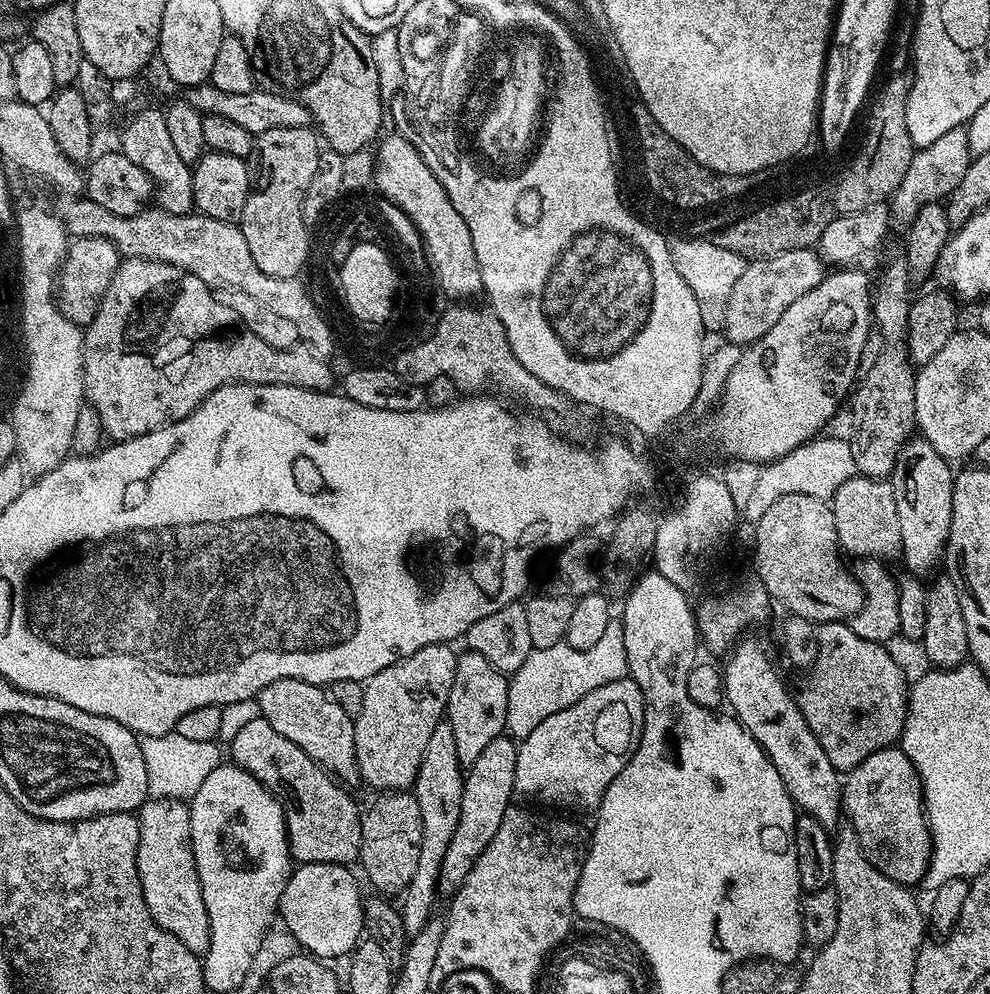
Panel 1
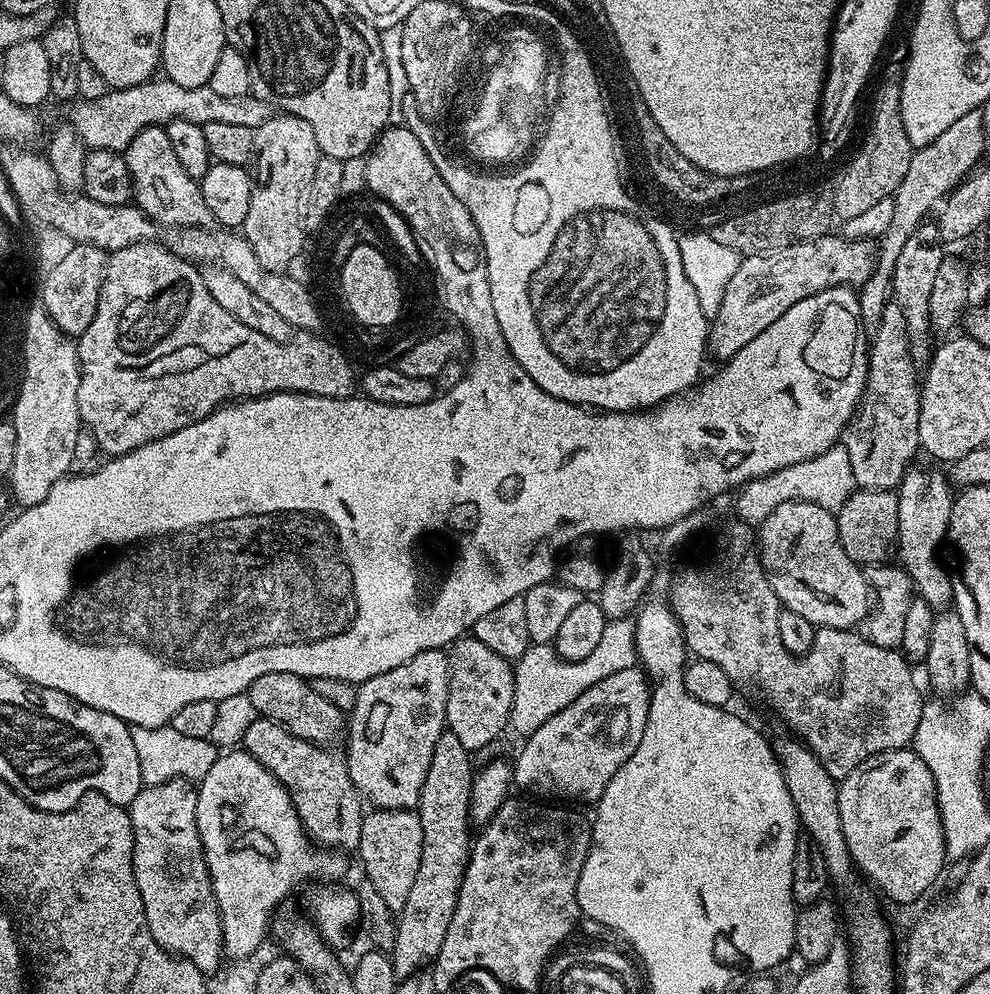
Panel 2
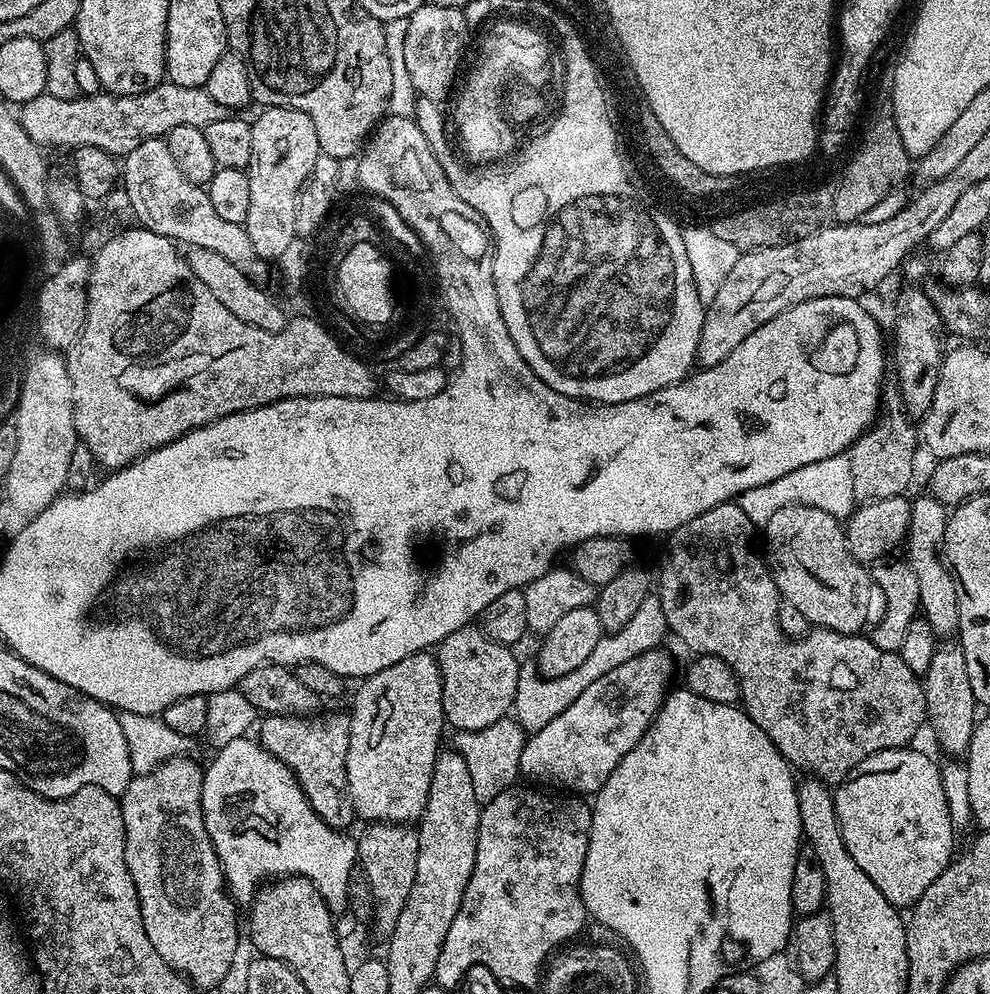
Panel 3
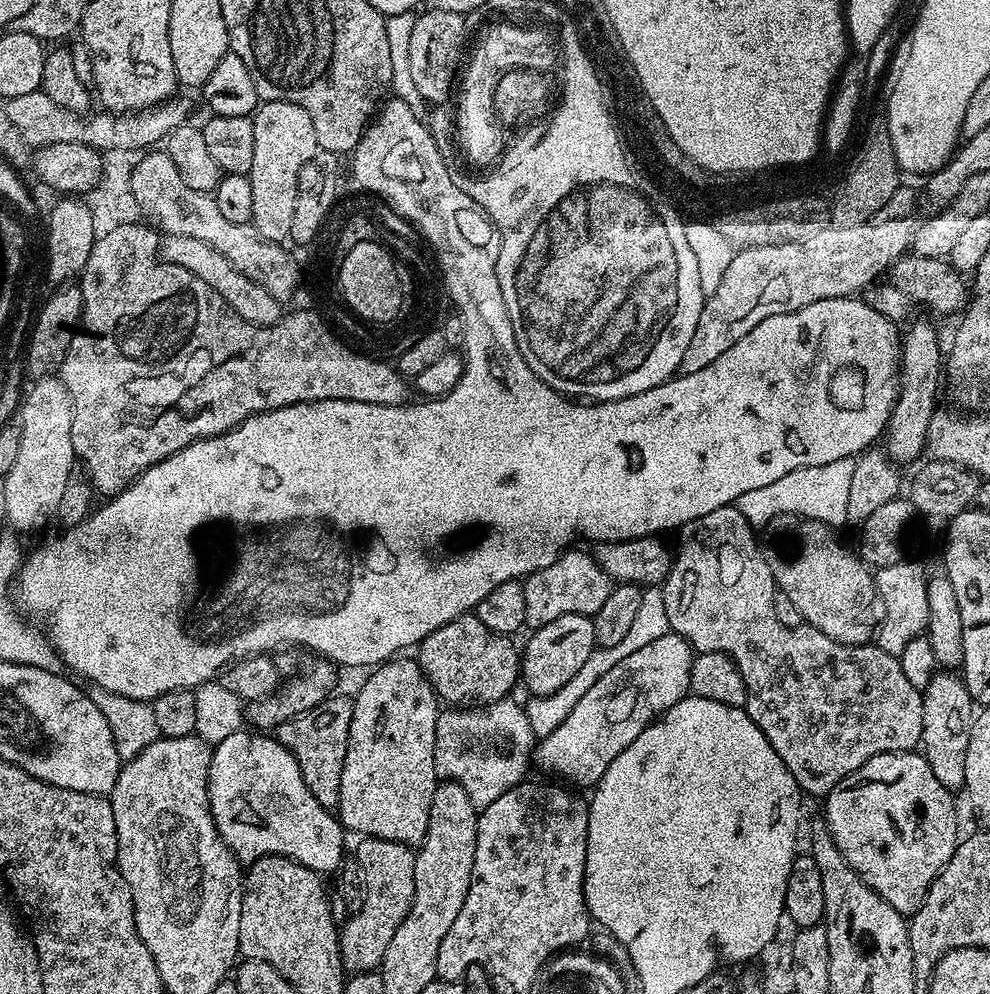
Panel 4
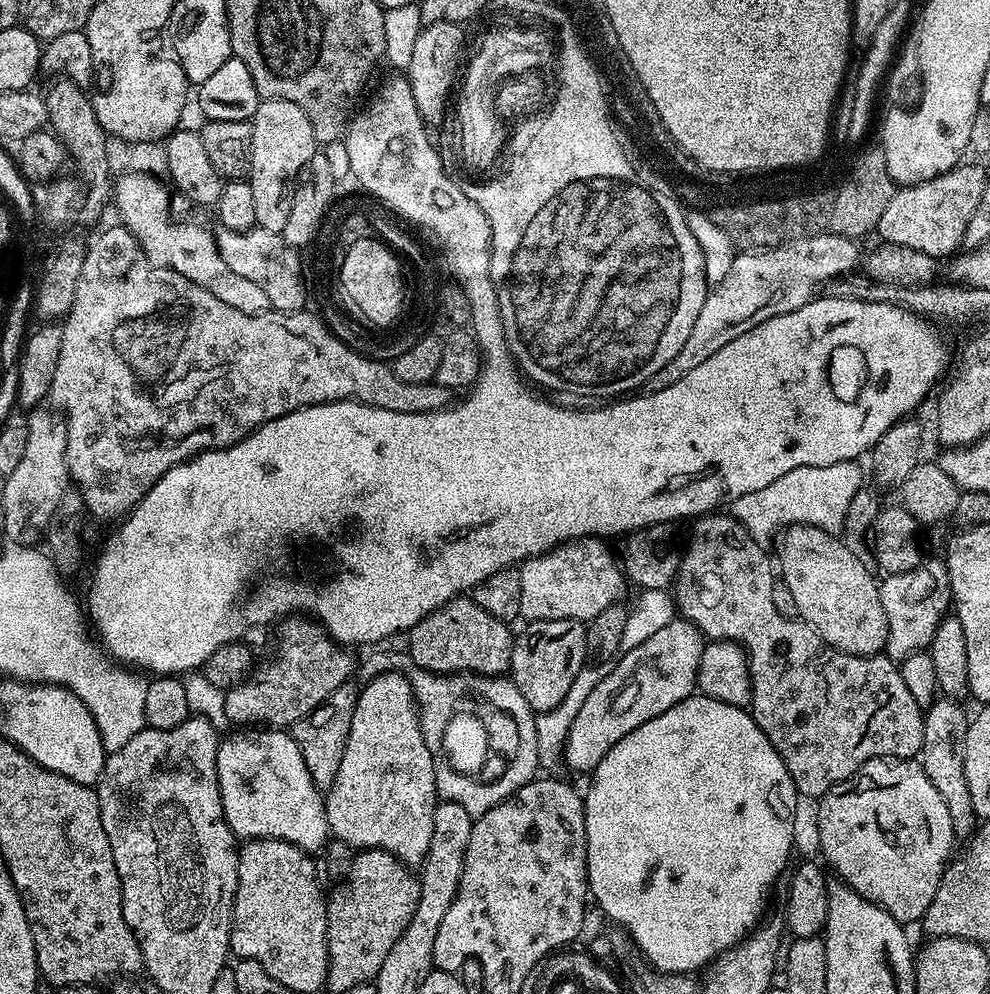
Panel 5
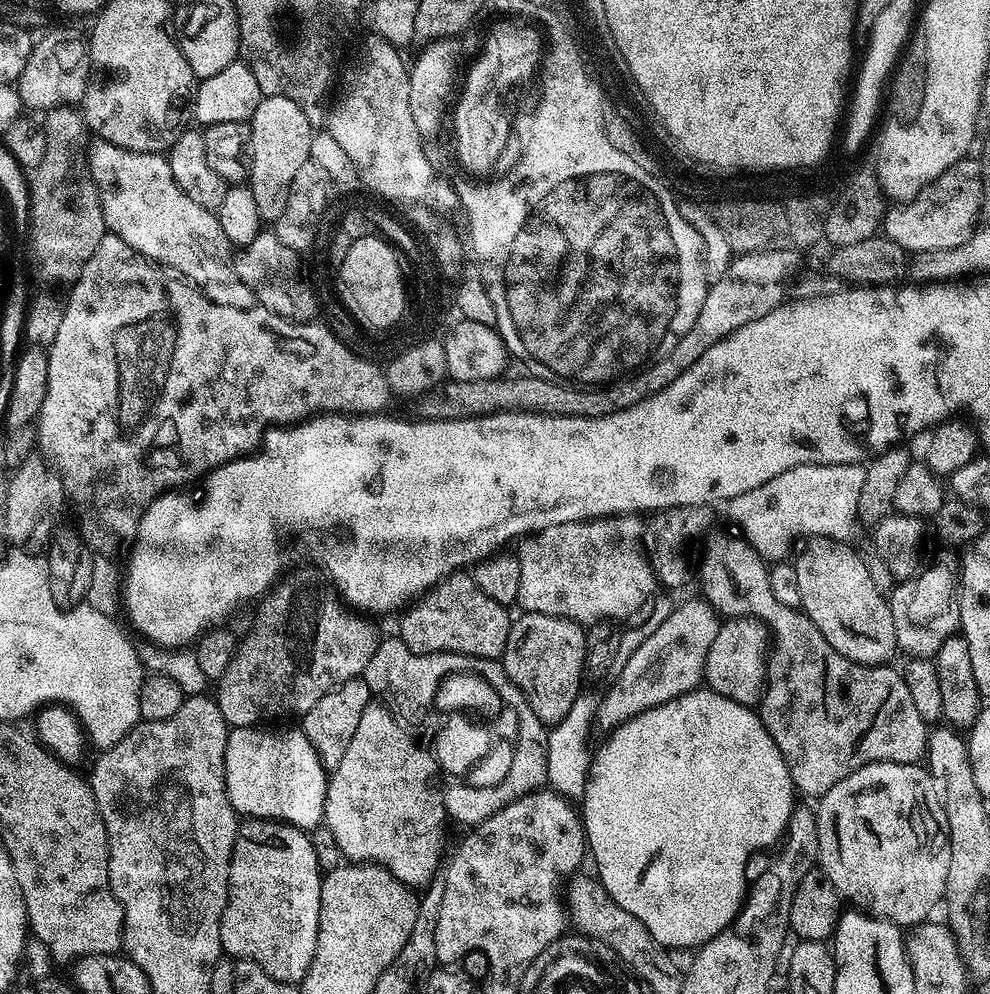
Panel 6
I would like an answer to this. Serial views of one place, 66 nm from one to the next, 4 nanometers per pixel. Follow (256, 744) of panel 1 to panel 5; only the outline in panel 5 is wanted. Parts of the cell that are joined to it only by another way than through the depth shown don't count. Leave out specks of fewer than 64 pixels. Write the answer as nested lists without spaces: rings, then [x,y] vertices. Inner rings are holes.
[[[349,682],[334,690],[330,698],[326,698],[316,709],[290,728],[294,742],[298,742],[298,750],[302,750],[306,770],[310,770],[310,778],[321,790],[332,788],[334,778],[338,778],[338,766],[342,762],[343,752],[346,751],[346,738],[350,738],[350,722],[356,709],[358,688],[354,684]]]

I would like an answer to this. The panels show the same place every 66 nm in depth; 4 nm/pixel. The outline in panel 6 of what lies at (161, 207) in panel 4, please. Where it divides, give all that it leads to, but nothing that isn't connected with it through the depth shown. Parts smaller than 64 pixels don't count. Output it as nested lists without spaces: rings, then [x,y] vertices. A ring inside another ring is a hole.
[[[261,230],[258,238],[250,242],[235,253],[234,263],[238,278],[250,286],[250,290],[256,292],[256,299],[259,307],[270,310],[287,320],[311,321],[317,315],[313,309],[313,298],[309,296],[313,285],[307,287],[301,283],[301,275],[297,275],[298,269],[302,267],[302,260],[290,246],[278,239],[275,231]]]

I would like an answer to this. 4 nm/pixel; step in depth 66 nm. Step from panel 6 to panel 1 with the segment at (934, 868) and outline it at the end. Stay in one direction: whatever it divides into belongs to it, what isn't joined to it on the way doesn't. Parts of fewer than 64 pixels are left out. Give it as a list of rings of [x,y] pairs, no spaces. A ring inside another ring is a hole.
[[[899,747],[883,748],[847,773],[842,784],[842,812],[858,834],[866,858],[886,878],[905,886],[921,883],[932,857],[932,831],[924,815],[920,779]]]

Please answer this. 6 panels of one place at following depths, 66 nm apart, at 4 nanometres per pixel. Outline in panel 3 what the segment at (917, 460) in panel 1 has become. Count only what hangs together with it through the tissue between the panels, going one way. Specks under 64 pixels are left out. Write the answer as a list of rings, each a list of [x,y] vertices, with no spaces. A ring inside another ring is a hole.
[[[923,494],[911,501],[910,520],[907,529],[906,562],[910,570],[918,578],[920,587],[920,612],[934,626],[934,634],[938,638],[952,638],[960,631],[960,607],[958,606],[958,590],[952,571],[944,563],[942,549],[944,531],[948,525],[949,509],[940,504],[931,494]]]

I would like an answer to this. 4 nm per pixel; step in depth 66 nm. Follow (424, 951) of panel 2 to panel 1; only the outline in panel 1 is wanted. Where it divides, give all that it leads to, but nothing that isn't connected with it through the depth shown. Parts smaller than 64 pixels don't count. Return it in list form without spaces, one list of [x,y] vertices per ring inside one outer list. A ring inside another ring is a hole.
[[[446,722],[434,726],[426,754],[418,766],[414,795],[418,810],[422,810],[422,850],[418,850],[418,870],[399,897],[398,909],[408,934],[421,932],[428,920],[433,919],[432,907],[438,897],[438,881],[442,870],[442,858],[446,858],[446,846],[454,838],[454,826],[458,826],[458,814],[462,814],[462,786],[465,769],[458,762],[458,745],[454,742],[454,730]]]

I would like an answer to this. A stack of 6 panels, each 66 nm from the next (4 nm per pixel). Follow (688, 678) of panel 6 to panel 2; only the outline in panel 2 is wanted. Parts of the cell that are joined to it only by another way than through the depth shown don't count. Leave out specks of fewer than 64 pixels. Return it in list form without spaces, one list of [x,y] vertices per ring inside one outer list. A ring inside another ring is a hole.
[[[639,667],[618,670],[618,674],[602,678],[602,682],[594,682],[586,694],[578,694],[566,710],[546,718],[521,743],[524,745],[514,759],[515,787],[537,788],[568,800],[599,800],[622,762],[638,750],[642,730],[646,730],[651,697],[649,677]]]

